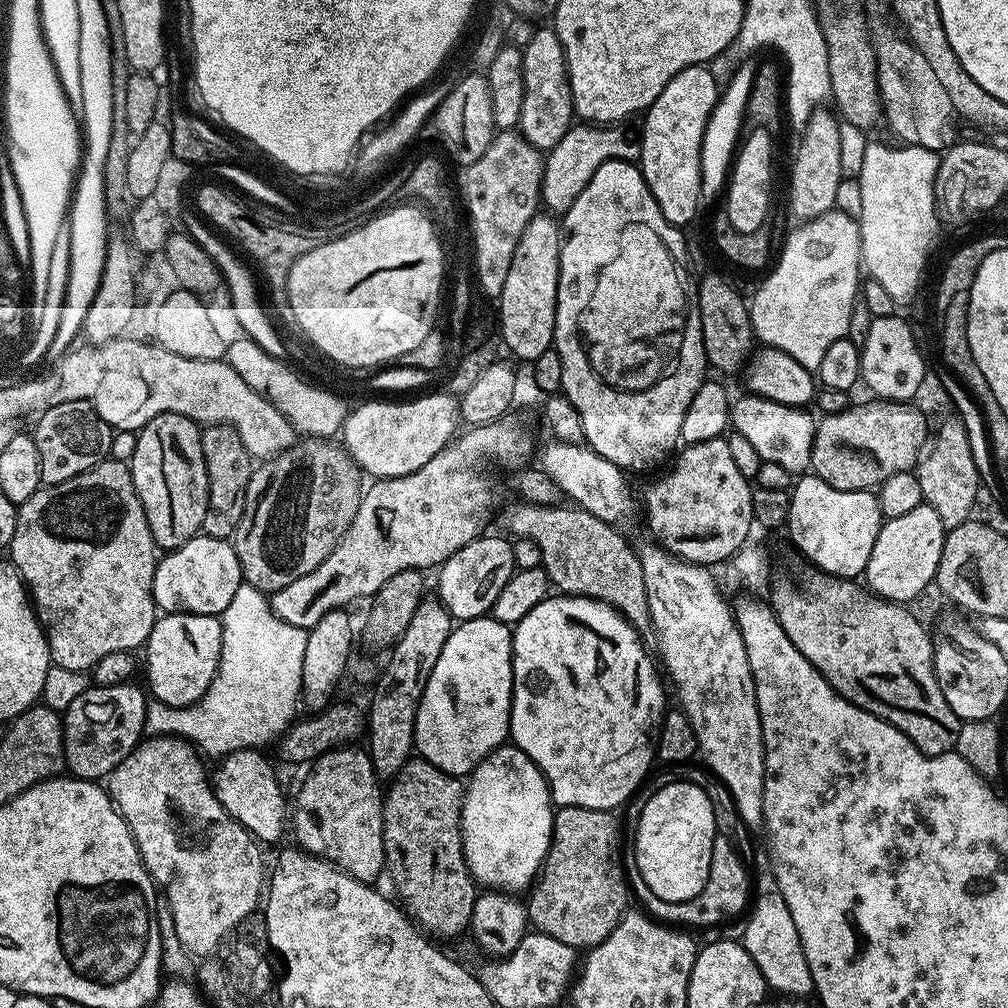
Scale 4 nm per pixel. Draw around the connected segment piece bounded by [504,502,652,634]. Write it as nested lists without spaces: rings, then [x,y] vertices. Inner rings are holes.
[[[564,502],[542,505],[517,503],[505,514],[504,520],[513,532],[513,537],[529,540],[534,542],[534,546],[538,546],[540,563],[548,575],[551,587],[557,593],[565,596],[585,596],[606,602],[611,608],[622,613],[636,627],[637,632],[652,632],[650,602],[646,602],[646,580],[642,578],[640,555],[635,547],[628,545],[628,540],[619,532],[619,527],[602,522],[602,518],[594,518],[594,514],[584,508],[569,506]]]

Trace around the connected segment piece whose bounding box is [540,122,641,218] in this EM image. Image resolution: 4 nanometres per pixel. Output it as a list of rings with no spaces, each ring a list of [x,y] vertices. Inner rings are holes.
[[[587,122],[568,129],[568,133],[547,153],[544,162],[544,177],[540,187],[540,198],[543,207],[553,217],[563,217],[570,210],[574,198],[582,194],[586,182],[594,178],[594,170],[602,166],[607,160],[630,160],[633,162],[640,159],[641,133],[631,128],[631,123],[621,122],[618,124],[605,124],[593,126]]]

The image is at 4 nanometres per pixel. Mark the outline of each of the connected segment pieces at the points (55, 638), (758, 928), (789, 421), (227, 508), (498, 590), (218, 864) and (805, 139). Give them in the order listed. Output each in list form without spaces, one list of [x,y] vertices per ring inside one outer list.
[[[106,458],[100,464],[95,464],[90,470],[78,474],[61,484],[49,484],[41,486],[36,493],[24,504],[19,505],[16,513],[16,529],[10,545],[10,562],[20,572],[24,580],[24,586],[28,589],[30,603],[36,610],[36,618],[44,628],[44,637],[48,639],[48,649],[52,655],[52,663],[66,670],[74,670],[87,673],[96,667],[96,663],[112,654],[114,651],[132,652],[136,647],[147,645],[148,635],[154,626],[158,609],[152,597],[152,583],[156,573],[156,561],[158,559],[158,547],[152,537],[150,526],[147,524],[146,514],[143,512],[143,504],[135,492],[134,482],[131,478],[131,470],[124,460],[112,460]]]
[[[769,890],[760,895],[757,901],[753,901],[751,912],[752,916],[744,930],[742,943],[764,976],[765,985],[784,994],[811,995],[815,991],[813,976],[810,974],[797,927],[794,925],[789,907],[786,906],[786,900],[780,892]]]
[[[744,394],[740,401],[733,403],[730,408],[730,424],[735,432],[752,443],[758,450],[761,461],[778,463],[791,474],[800,474],[812,463],[812,443],[816,433],[817,421],[812,420],[808,410],[791,408],[778,402],[764,400],[760,396]]]
[[[210,424],[200,433],[202,454],[205,456],[206,474],[209,476],[209,508],[203,525],[203,535],[219,540],[235,537],[242,510],[246,506],[246,490],[254,471],[253,457],[249,456],[242,438],[229,424]]]
[[[481,534],[477,540],[472,540],[466,546],[462,546],[462,550],[450,554],[450,558],[446,558],[446,562],[439,565],[438,571],[435,573],[435,575],[437,574],[435,595],[443,602],[444,609],[451,614],[453,621],[463,622],[489,615],[494,601],[498,599],[498,594],[502,594],[506,582],[510,582],[513,572],[517,571],[512,553],[513,541],[511,539],[503,540],[500,536],[488,535]]]
[[[173,736],[151,737],[137,744],[134,751],[114,769],[111,776],[107,777],[106,780],[106,788],[111,795],[112,803],[124,815],[124,820],[132,832],[132,837],[136,839],[136,845],[140,847],[140,858],[143,860],[145,868],[148,869],[148,873],[152,876],[153,881],[161,882],[160,880],[168,880],[166,893],[168,895],[170,910],[173,912],[174,927],[177,930],[178,938],[181,939],[182,946],[196,958],[212,955],[232,935],[233,930],[242,921],[247,920],[249,916],[253,915],[261,903],[262,893],[266,888],[266,868],[264,872],[264,852],[262,850],[264,848],[261,842],[254,838],[250,831],[245,829],[241,823],[236,821],[217,800],[209,773],[205,772],[200,759],[202,759],[201,755],[189,741]]]
[[[821,106],[810,114],[810,118],[804,125],[800,136],[800,145],[796,148],[796,153],[792,156],[792,173],[788,176],[788,204],[792,207],[792,212],[797,216],[797,221],[805,222],[819,218],[827,212],[835,209],[836,195],[840,192],[840,180],[845,179],[842,170],[842,142],[840,141],[840,125],[837,117],[831,111],[827,112],[827,107]]]

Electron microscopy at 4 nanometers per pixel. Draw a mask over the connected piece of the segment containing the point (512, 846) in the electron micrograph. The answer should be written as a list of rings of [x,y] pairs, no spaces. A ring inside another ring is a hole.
[[[503,744],[489,754],[470,774],[460,819],[464,856],[477,883],[509,894],[531,889],[552,846],[555,813],[548,782],[524,751]]]

